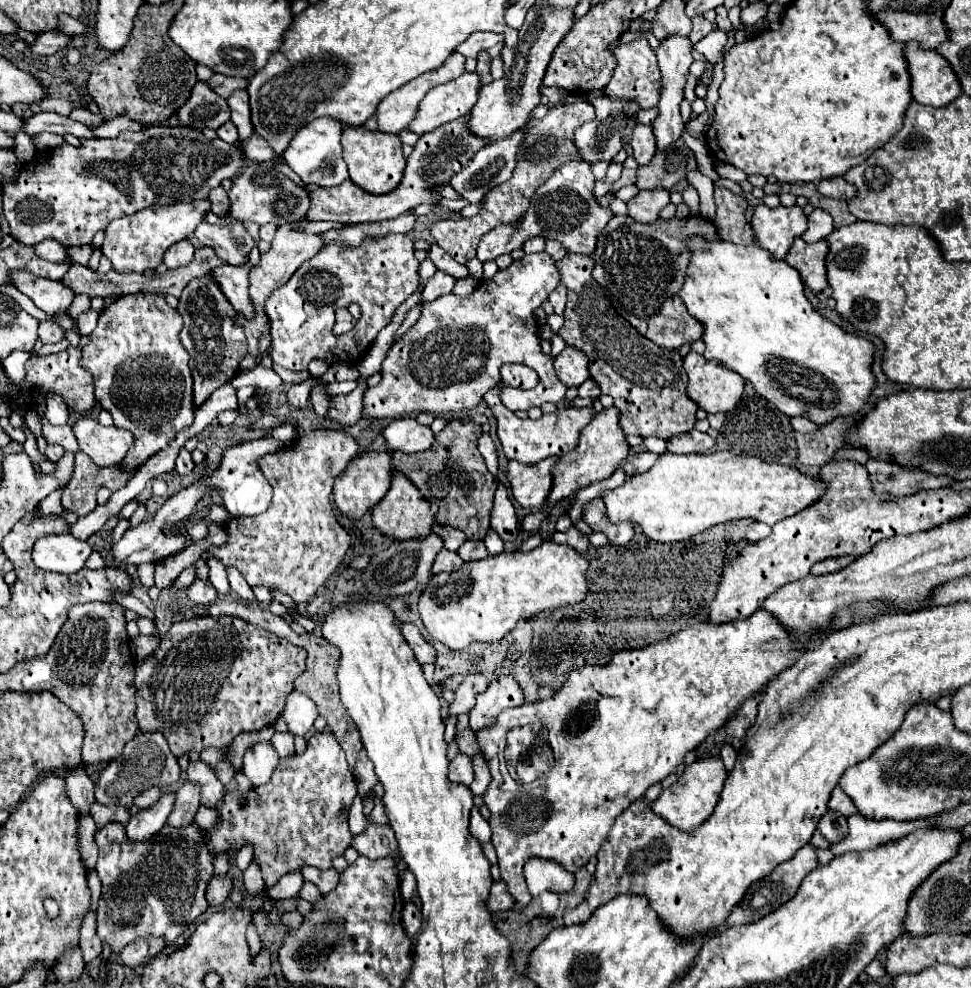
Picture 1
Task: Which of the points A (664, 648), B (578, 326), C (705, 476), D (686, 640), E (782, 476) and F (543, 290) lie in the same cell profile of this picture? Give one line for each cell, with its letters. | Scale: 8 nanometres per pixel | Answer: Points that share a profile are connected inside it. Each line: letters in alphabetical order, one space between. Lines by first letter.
A D
B
C E
F

